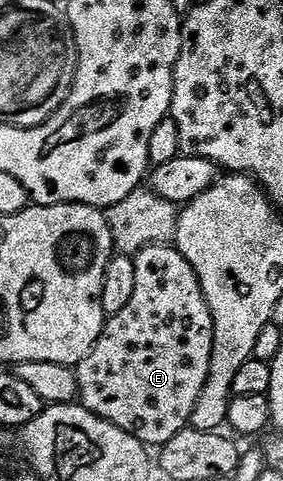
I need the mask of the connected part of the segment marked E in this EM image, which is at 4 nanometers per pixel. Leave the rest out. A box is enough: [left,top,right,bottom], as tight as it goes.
[75,245,213,448]

